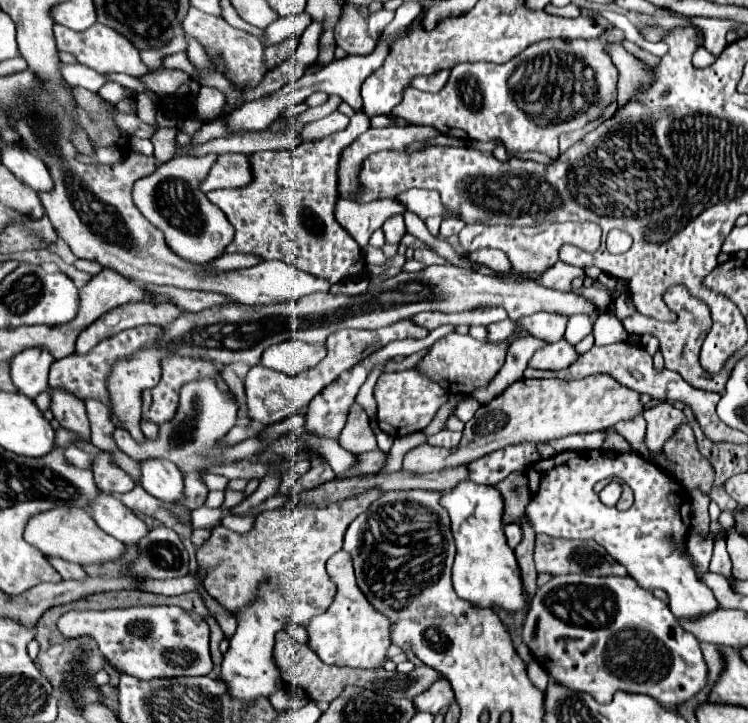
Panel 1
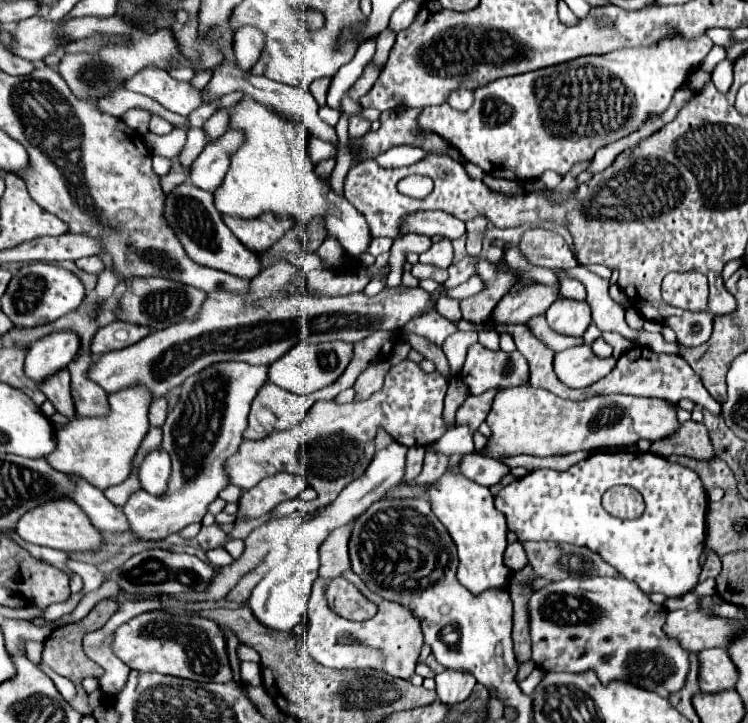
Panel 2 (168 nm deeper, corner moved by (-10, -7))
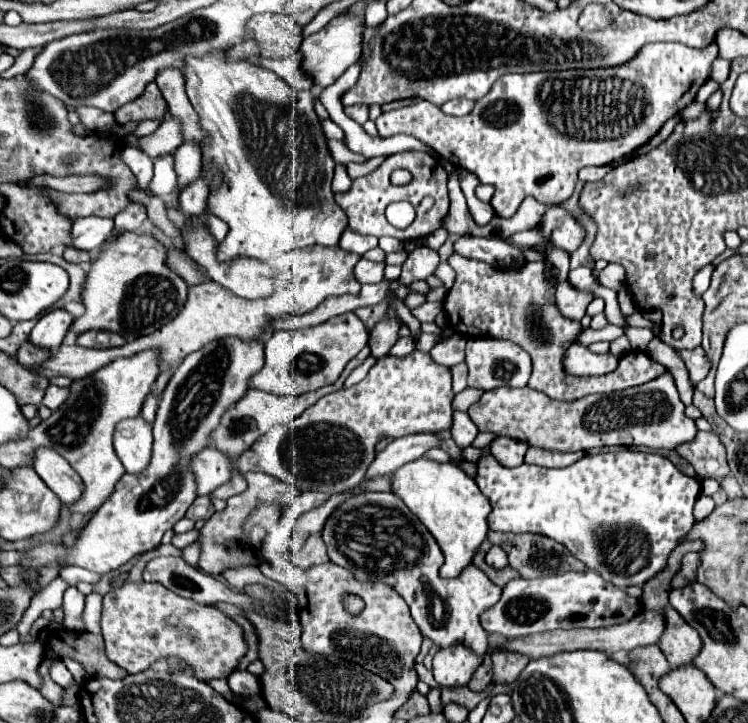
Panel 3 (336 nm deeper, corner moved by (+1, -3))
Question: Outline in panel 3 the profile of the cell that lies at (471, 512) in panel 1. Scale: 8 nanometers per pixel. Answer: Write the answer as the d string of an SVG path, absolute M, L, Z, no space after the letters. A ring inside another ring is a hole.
M427 457L405 463L391 475L391 493L395 493L427 527L435 537L437 545L445 555L445 565L441 567L441 577L457 577L463 567L473 561L475 549L487 537L487 515L491 511L489 499L481 495L477 483L467 477L455 463L439 463Z

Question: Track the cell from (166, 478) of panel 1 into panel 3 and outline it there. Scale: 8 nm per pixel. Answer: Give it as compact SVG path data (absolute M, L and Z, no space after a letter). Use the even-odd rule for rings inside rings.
M141 415L117 423L113 447L127 473L141 473L151 461L151 425Z

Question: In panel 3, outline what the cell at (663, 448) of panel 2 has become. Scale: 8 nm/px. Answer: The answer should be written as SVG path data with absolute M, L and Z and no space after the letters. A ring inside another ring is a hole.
M699 431L695 441L677 447L677 453L693 465L699 479L723 479L725 475L729 475L725 445L715 433Z

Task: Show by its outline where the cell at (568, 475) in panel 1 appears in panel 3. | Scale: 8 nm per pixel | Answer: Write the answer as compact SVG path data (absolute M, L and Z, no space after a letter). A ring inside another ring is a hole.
M485 447L477 461L477 487L489 497L493 511L489 513L489 527L505 533L539 533L565 545L587 569L597 571L605 581L625 589L629 585L645 585L659 573L669 553L685 537L693 523L693 505L701 493L701 483L683 475L667 457L641 451L615 451L585 455L563 469L547 469L539 465L503 467Z

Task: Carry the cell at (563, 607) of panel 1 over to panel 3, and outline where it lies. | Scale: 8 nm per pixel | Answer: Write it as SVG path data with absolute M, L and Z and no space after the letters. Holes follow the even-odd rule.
M595 571L561 573L541 579L513 579L503 587L501 599L495 607L481 613L481 627L487 633L499 633L507 639L519 635L533 635L551 629L583 629L583 627L611 627L629 621L637 615L639 601L629 597L623 589L613 587Z

